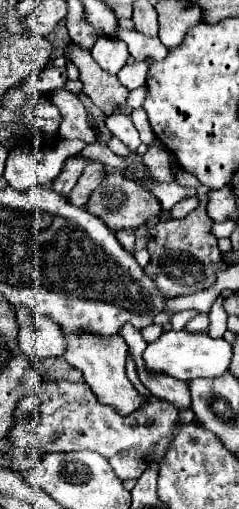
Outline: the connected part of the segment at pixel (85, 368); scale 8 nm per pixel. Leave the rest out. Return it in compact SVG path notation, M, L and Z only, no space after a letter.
M71 332L71 334L63 334L63 338L67 340L63 358L73 368L83 372L85 382L91 386L91 390L97 394L97 398L103 404L117 408L117 412L121 412L121 414L135 412L143 404L141 394L133 388L133 384L125 376L127 348L119 336L97 336L93 332Z

